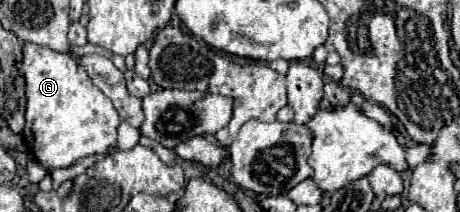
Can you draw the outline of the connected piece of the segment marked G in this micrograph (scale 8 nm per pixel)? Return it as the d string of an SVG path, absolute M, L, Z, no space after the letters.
M24 43L24 61L20 65L26 77L26 127L24 141L32 155L44 165L46 179L40 181L42 191L50 191L50 169L72 167L78 159L100 155L110 145L116 145L116 129L120 117L112 101L92 85L86 71L64 53L54 53L48 47Z

